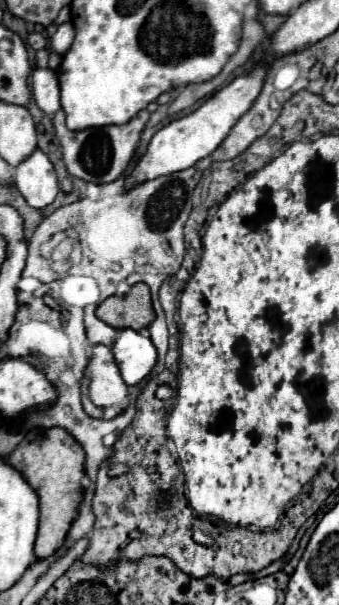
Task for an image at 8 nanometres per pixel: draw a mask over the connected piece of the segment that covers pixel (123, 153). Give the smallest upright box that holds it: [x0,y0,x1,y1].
[53,109,149,183]

